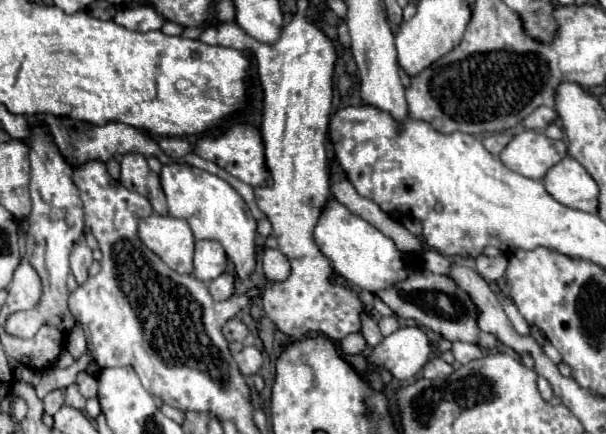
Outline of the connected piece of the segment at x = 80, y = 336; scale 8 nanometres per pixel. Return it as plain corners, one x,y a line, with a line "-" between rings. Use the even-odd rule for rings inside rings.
76,324
76,328
68,334
66,350
68,350
74,358
78,358
78,356
86,350
86,334
84,334
84,330
82,330
80,324

